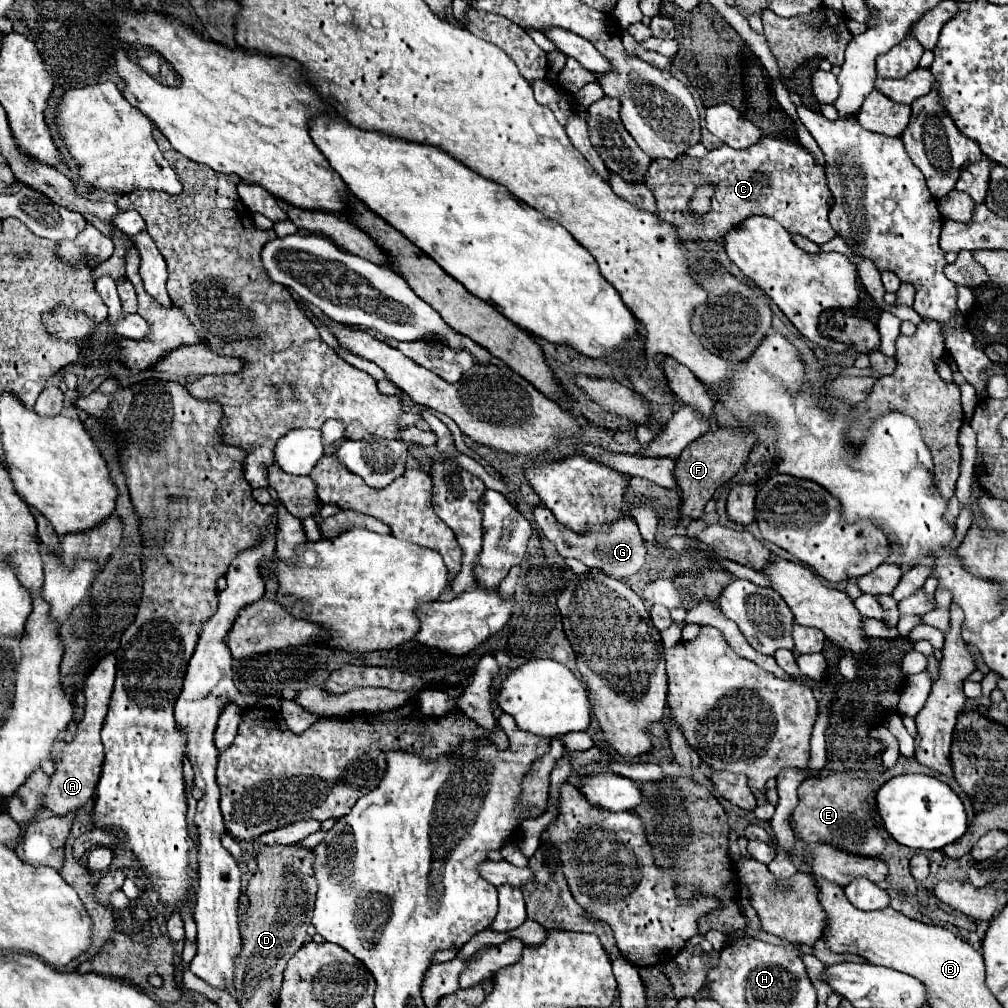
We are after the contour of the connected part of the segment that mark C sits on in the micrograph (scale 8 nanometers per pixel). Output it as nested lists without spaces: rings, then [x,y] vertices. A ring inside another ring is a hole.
[[[761,138],[753,148],[733,150],[723,144],[703,158],[681,154],[675,160],[653,160],[645,184],[657,200],[659,216],[679,228],[681,240],[719,240],[749,216],[773,218],[789,234],[801,234],[815,244],[825,244],[837,236],[827,222],[829,188],[825,172],[815,166],[813,156],[803,146],[789,140]],[[701,186],[713,186],[715,192],[711,210],[697,218],[689,202]]]

